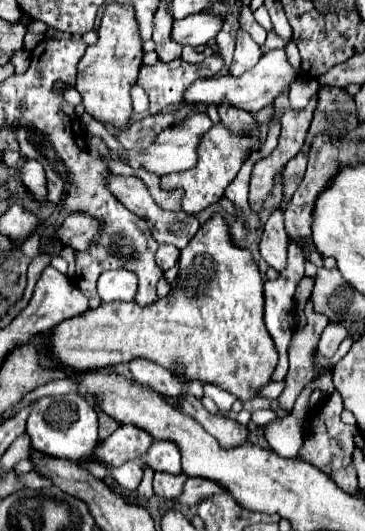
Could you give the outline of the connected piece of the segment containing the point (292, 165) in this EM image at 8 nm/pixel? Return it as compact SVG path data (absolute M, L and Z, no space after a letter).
M309 140L305 142L305 148L293 160L289 160L285 170L281 172L281 178L283 178L283 200L289 200L293 196L293 192L297 190L299 182L303 180L305 166L307 166L307 148L309 148Z

